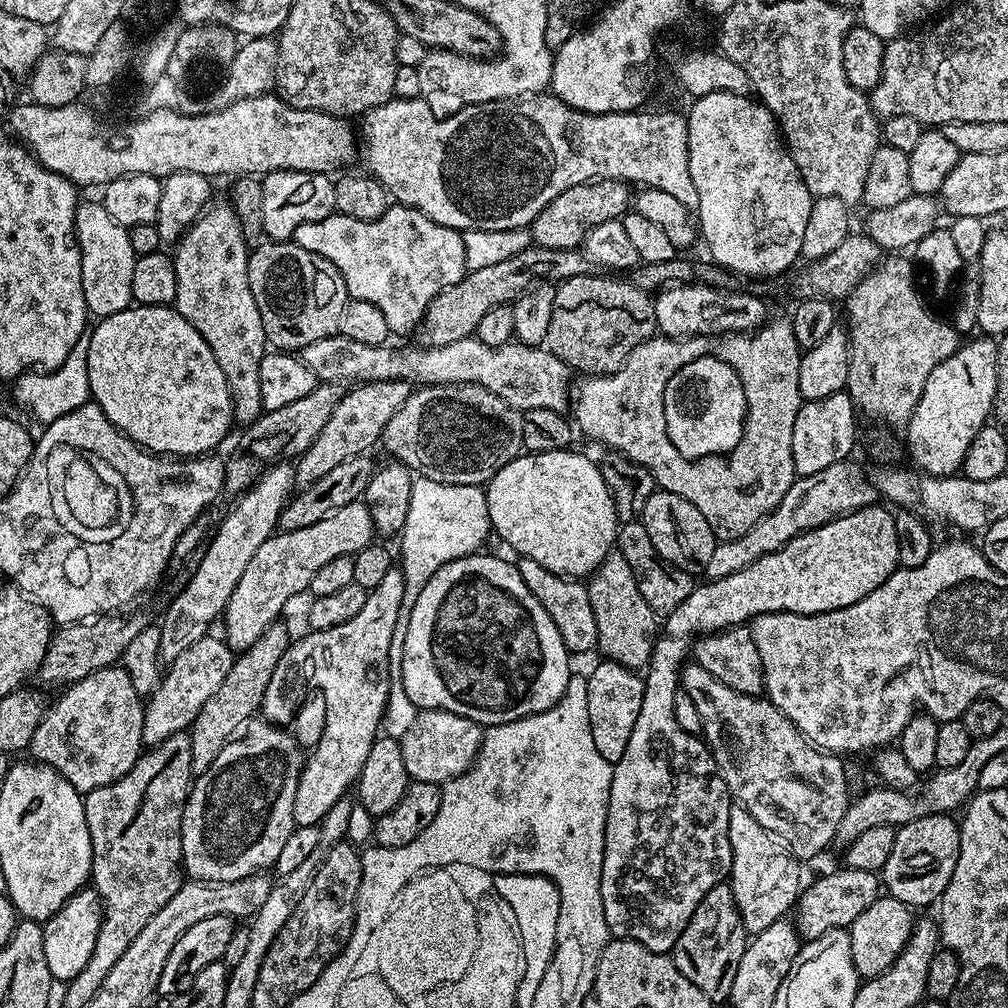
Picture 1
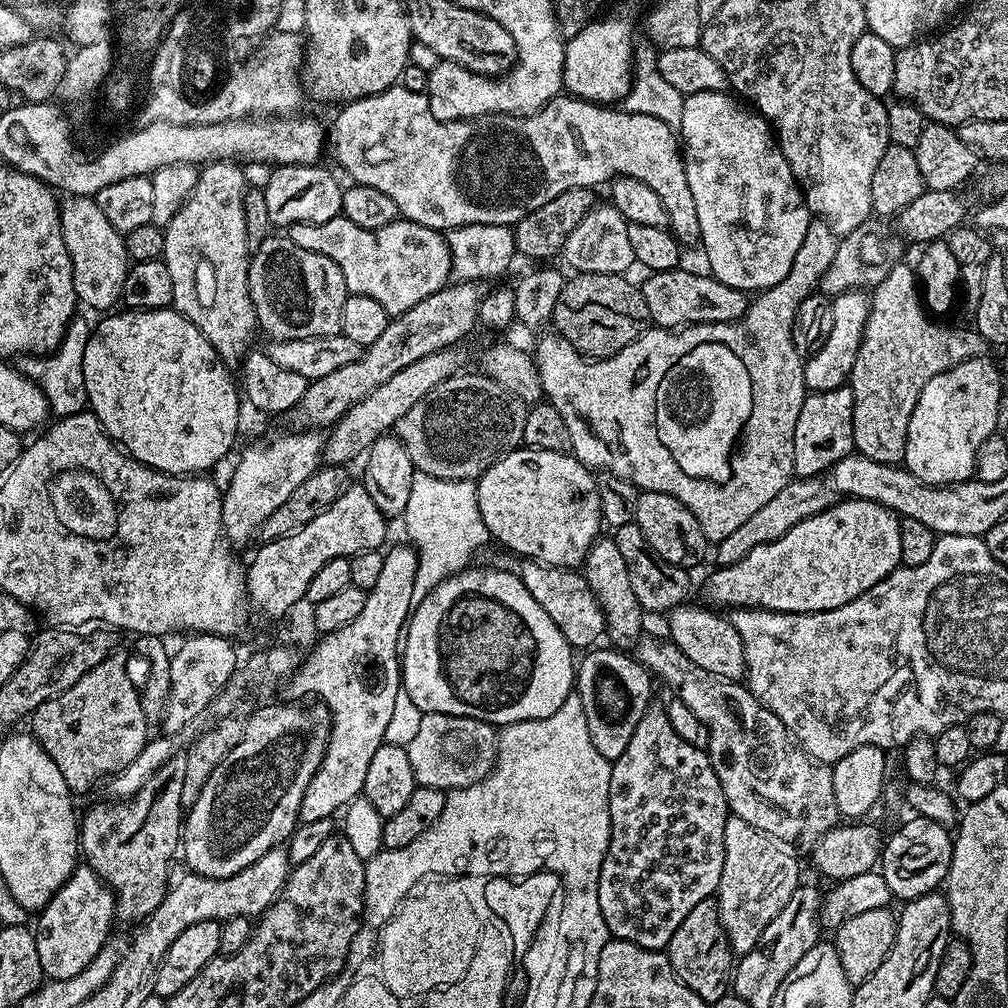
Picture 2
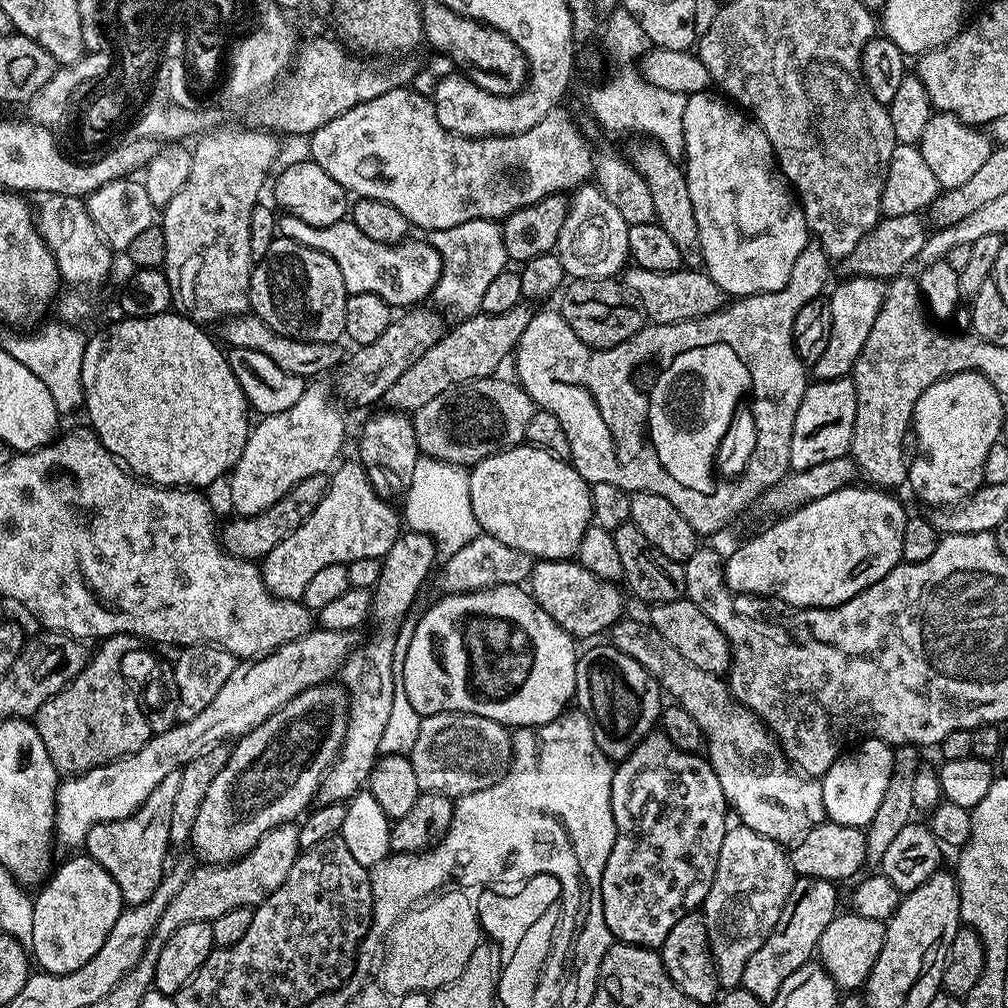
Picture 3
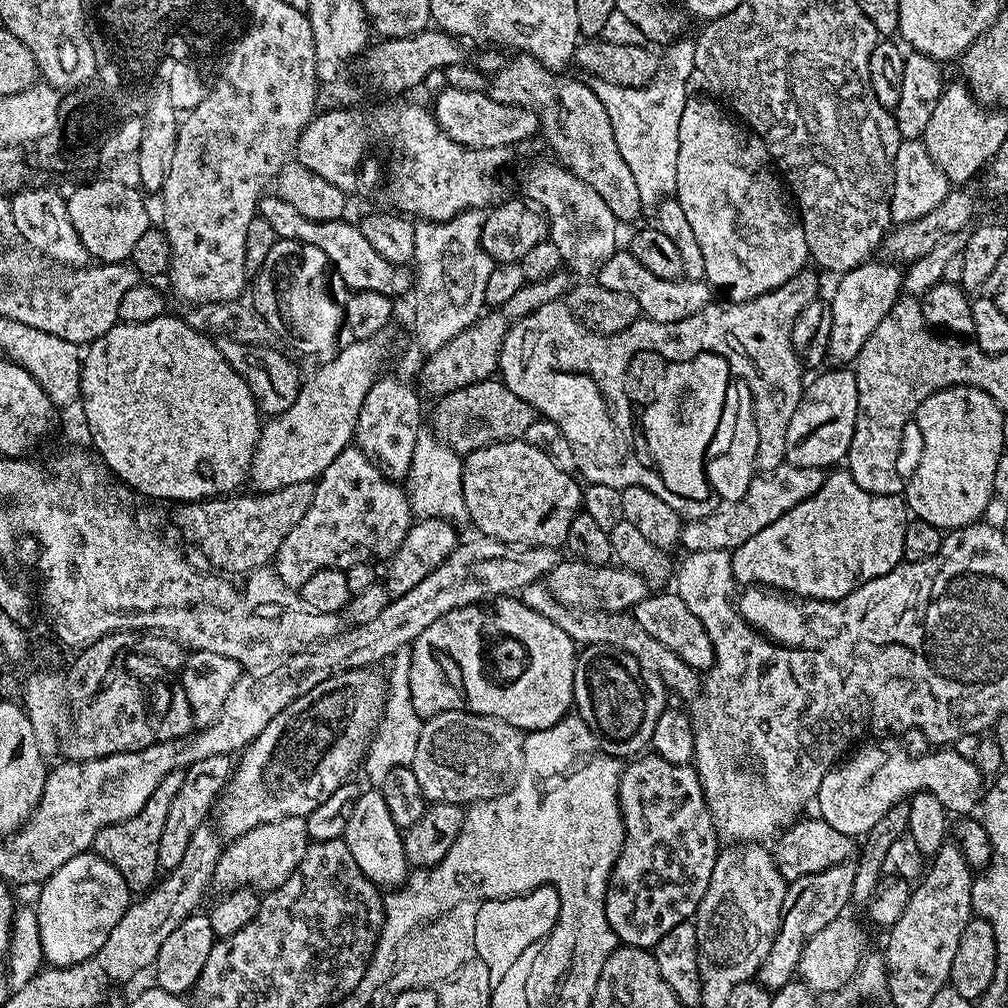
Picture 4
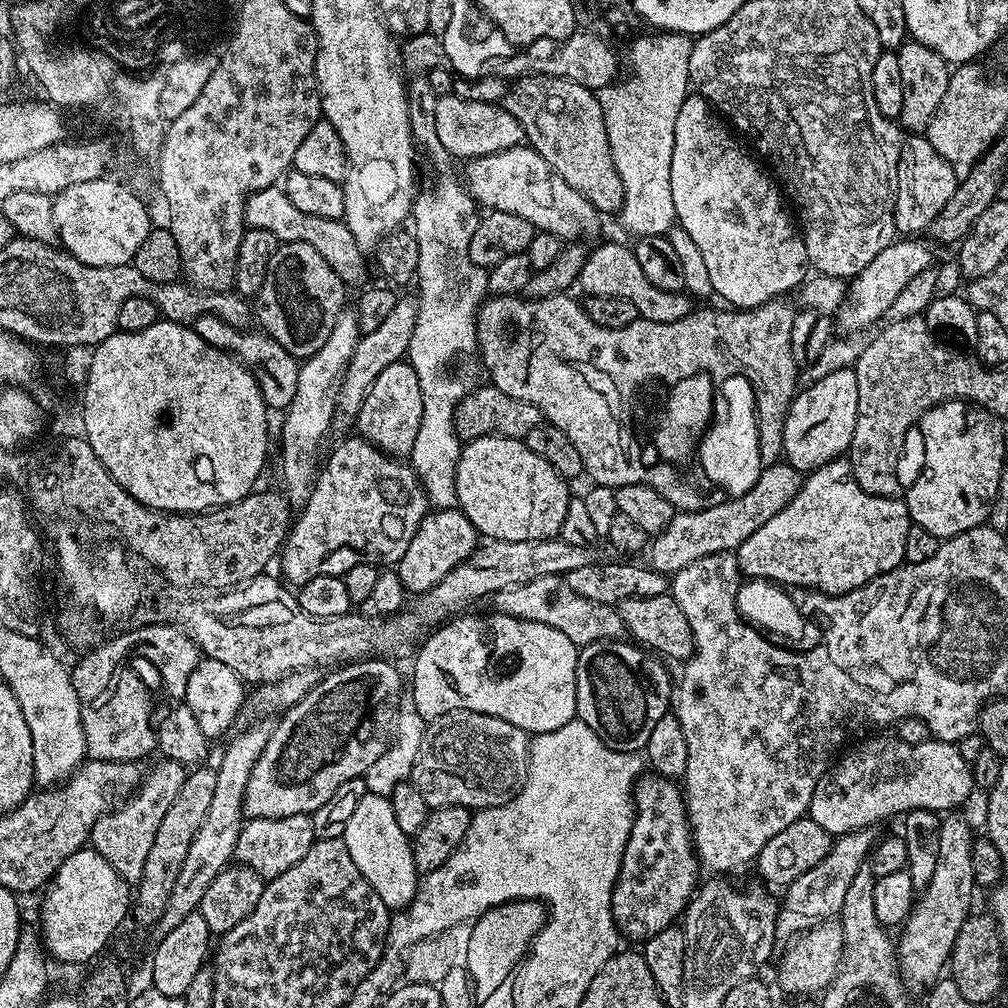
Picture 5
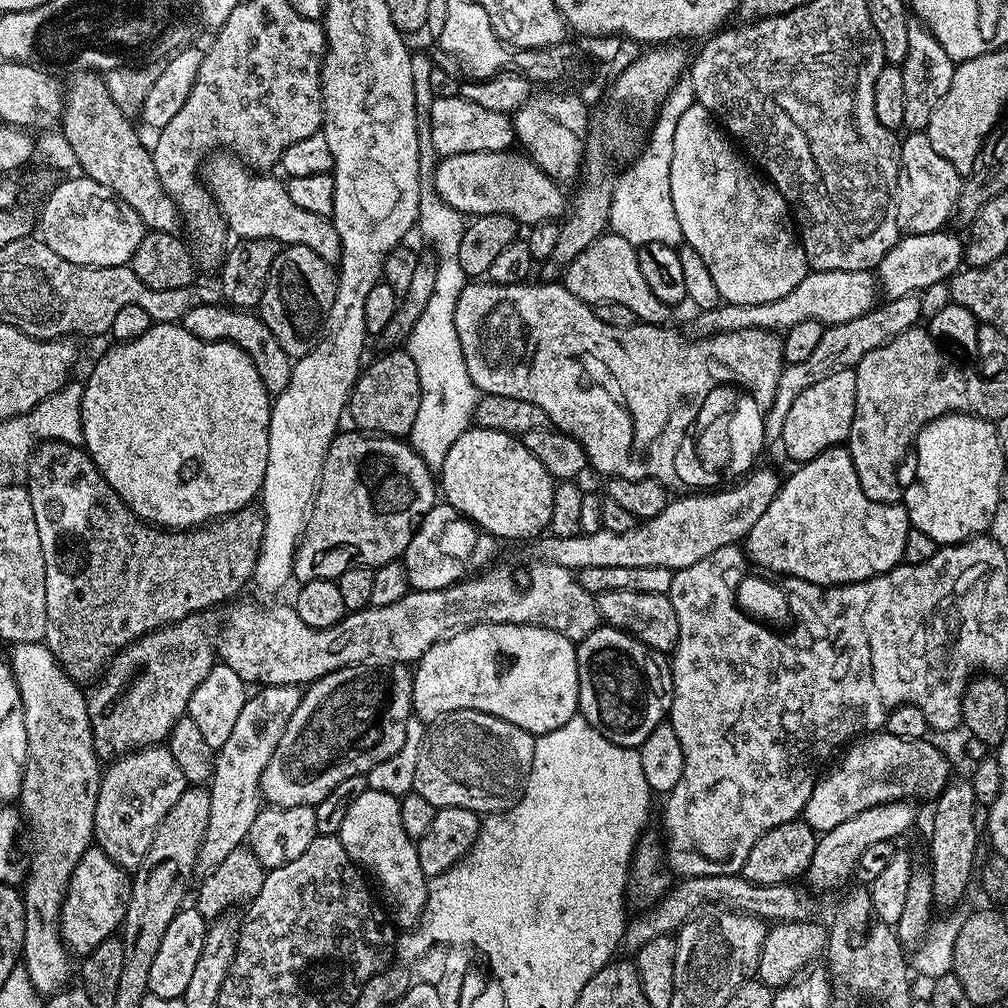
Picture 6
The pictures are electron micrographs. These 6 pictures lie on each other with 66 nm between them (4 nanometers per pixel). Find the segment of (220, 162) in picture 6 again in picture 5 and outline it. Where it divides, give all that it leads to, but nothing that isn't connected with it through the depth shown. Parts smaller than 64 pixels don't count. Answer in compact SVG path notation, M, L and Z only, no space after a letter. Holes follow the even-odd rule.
M273 186L264 188L248 197L244 203L244 223L248 228L261 228L270 230L282 242L306 242L306 246L314 246L322 258L338 274L345 285L352 286L360 280L360 256L362 250L358 242L354 242L354 236L344 225L343 219L331 220L330 218L318 218L318 214L306 214L290 202L290 198L284 193L283 187Z

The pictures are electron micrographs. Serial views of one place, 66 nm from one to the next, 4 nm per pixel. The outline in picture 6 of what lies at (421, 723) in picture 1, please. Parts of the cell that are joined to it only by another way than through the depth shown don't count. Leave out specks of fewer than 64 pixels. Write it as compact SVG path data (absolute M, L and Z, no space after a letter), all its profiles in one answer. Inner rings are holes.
M458 710L425 731L414 791L436 808L462 806L481 814L504 812L524 797L536 741L532 733L478 710Z

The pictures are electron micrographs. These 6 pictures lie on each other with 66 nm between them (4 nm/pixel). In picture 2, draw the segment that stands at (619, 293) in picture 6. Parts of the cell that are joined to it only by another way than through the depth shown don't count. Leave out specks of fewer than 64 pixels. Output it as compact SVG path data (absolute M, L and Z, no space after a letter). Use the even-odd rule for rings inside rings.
M681 266L651 273L647 277L649 280L642 284L646 306L650 306L651 323L655 327L675 330L690 324L730 322L740 319L748 311L749 293L740 292L734 286L726 286L711 274L699 276L696 272L687 272L686 268Z

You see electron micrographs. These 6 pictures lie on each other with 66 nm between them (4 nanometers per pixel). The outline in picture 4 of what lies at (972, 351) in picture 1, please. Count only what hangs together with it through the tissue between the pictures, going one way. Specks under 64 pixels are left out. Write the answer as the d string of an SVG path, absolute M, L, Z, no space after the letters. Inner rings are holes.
M954 386L930 394L914 417L914 428L920 431L920 461L912 472L902 493L908 511L915 519L930 522L941 530L965 528L981 519L986 506L994 499L994 469L998 458L1005 455L1006 437L1002 434L1002 422L1006 413L986 394L970 386Z

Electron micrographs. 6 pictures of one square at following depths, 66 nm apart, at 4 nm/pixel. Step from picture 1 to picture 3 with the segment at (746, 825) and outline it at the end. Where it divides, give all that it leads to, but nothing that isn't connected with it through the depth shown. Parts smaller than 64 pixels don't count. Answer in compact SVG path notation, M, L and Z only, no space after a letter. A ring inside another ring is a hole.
M739 822L733 823L726 830L722 838L722 850L718 850L714 882L702 905L704 925L708 931L708 945L712 951L712 963L716 966L716 977L721 989L735 988L740 984L742 970L746 970L746 962L750 962L750 957L761 948L766 938L770 938L797 878L789 853L781 845Z

